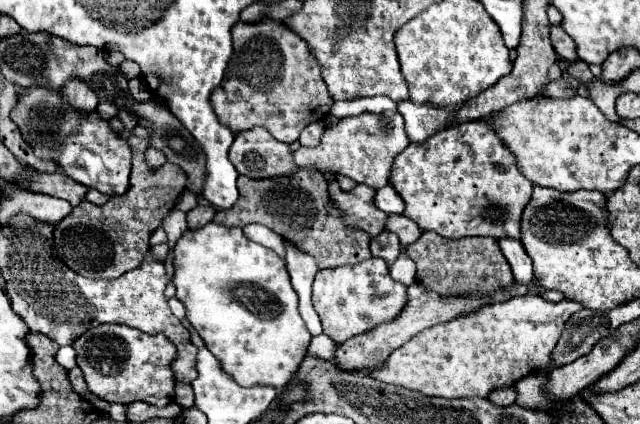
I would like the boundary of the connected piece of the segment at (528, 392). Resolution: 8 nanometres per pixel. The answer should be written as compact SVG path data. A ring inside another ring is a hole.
M532 373L532 375L526 375L524 379L520 379L514 387L518 391L518 399L516 403L522 405L522 407L548 407L550 405L556 405L556 401L548 399L548 395L544 393L544 383L546 383L546 375L542 373Z

